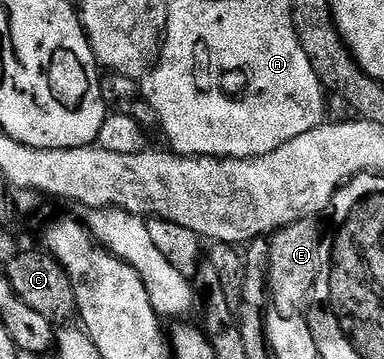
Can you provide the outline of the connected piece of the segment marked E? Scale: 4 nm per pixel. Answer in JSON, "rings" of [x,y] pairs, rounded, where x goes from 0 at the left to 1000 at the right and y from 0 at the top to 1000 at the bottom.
{"rings":[[[797,607],[789,613],[789,618],[773,618],[771,624],[760,630],[742,630],[740,638],[724,646],[711,660],[711,669],[706,674],[714,674],[703,685],[703,763],[698,760],[698,797],[701,805],[708,811],[708,841],[716,852],[740,852],[747,864],[763,866],[763,869],[797,869],[786,864],[797,864],[805,858],[807,850],[815,847],[818,838],[826,836],[828,827],[841,827],[844,819],[844,799],[857,788],[859,780],[859,713],[865,705],[862,688],[854,682],[854,652],[846,652],[844,643],[836,641],[833,632],[828,632],[831,621],[820,616],[820,610],[813,607]]]}

